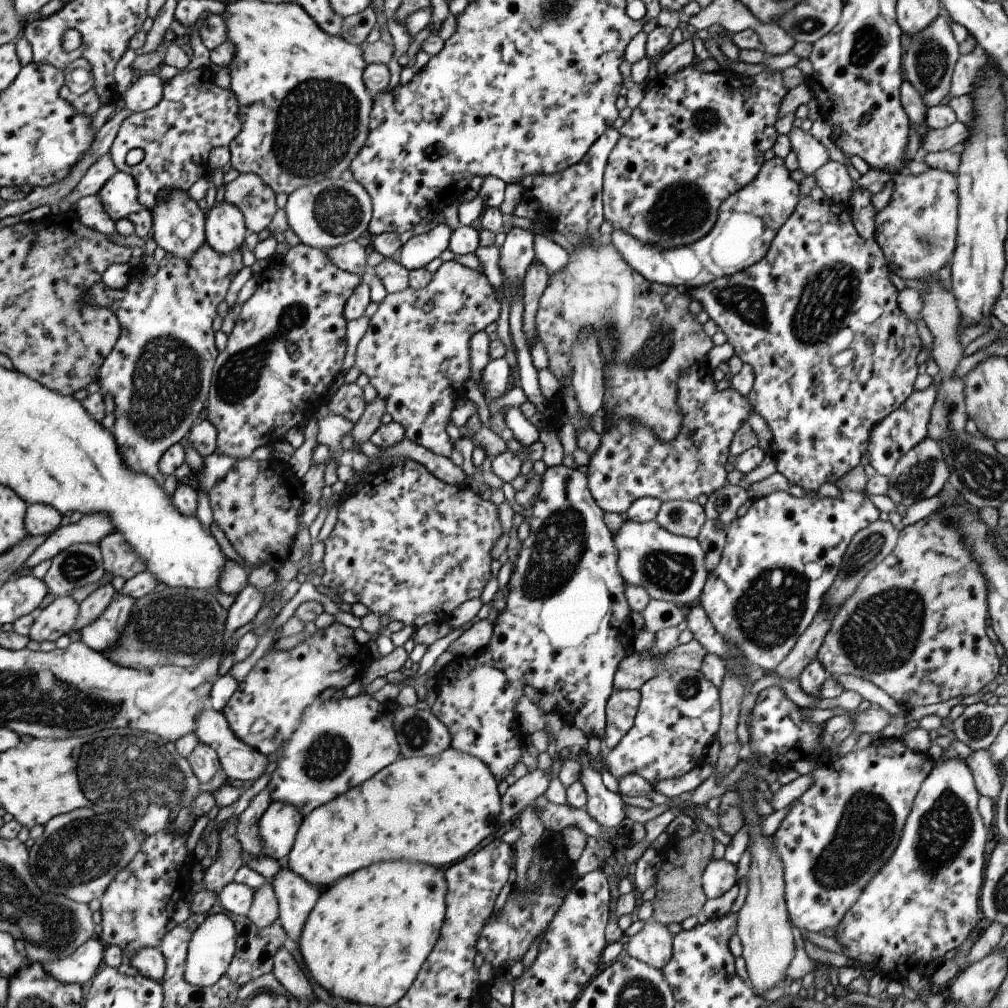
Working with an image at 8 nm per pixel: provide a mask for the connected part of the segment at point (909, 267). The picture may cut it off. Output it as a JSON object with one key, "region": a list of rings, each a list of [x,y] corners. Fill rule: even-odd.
{"region":[[[929,167],[925,172],[913,175],[906,172],[895,173],[892,178],[892,192],[881,210],[874,216],[875,242],[886,258],[888,269],[903,280],[925,279],[937,274],[941,266],[951,260],[955,248],[956,222],[958,217],[958,192],[956,175],[942,169]]]}

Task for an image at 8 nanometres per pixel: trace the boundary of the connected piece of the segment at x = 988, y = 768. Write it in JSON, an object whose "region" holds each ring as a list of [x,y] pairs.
{"region":[[[986,749],[974,751],[968,760],[963,761],[970,768],[977,792],[996,804],[1002,782],[999,781],[999,769],[992,763]]]}

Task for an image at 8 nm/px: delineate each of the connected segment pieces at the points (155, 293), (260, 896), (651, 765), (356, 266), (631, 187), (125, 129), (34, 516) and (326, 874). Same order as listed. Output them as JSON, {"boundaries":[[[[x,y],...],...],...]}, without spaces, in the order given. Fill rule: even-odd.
{"boundaries":[[[[205,243],[188,259],[165,253],[158,261],[158,269],[153,275],[132,268],[127,284],[120,290],[109,289],[98,280],[86,290],[86,295],[82,298],[87,305],[109,309],[118,320],[117,340],[99,367],[96,382],[100,388],[99,394],[110,394],[113,399],[114,419],[110,430],[119,456],[123,458],[123,464],[127,468],[139,474],[147,474],[161,486],[165,478],[158,469],[161,455],[168,446],[179,443],[184,438],[205,406],[214,360],[218,353],[213,343],[211,322],[229,282],[243,266],[239,249],[229,254],[219,254]]],[[[265,882],[254,889],[246,917],[257,928],[266,927],[277,921],[278,904],[269,882]]],[[[676,668],[663,671],[646,680],[639,688],[640,699],[631,728],[617,741],[605,756],[606,771],[619,780],[625,774],[638,774],[653,785],[665,778],[679,778],[691,768],[705,763],[707,747],[720,723],[720,696],[718,688],[705,680],[700,670]]],[[[356,241],[323,249],[326,252],[327,258],[341,270],[358,274],[361,278],[365,278],[371,274],[371,270],[365,267],[365,257],[369,249],[363,248]]],[[[695,65],[686,66],[673,74],[657,73],[654,78],[645,80],[643,85],[643,97],[639,104],[632,109],[629,118],[624,120],[623,125],[619,128],[617,142],[606,160],[602,174],[602,215],[611,224],[613,230],[623,231],[639,242],[659,251],[673,250],[675,247],[690,245],[703,238],[713,228],[720,204],[724,199],[747,186],[747,183],[755,178],[763,164],[765,150],[772,148],[777,138],[778,132],[775,130],[774,124],[777,120],[780,102],[787,91],[783,88],[779,72],[762,72],[752,77],[738,77],[729,70],[719,69],[713,72],[704,72],[697,69]]],[[[210,67],[183,69],[164,81],[161,100],[153,108],[127,116],[119,126],[107,154],[118,171],[135,179],[139,204],[150,212],[159,190],[187,191],[201,175],[207,174],[209,151],[215,147],[227,147],[240,128],[235,95],[230,89],[221,89],[213,83]],[[133,148],[142,150],[143,158],[139,163],[128,166],[125,154]]],[[[39,503],[26,506],[23,524],[27,535],[47,536],[64,522],[65,517],[51,506]]],[[[451,747],[437,756],[399,756],[373,774],[367,782],[308,812],[298,826],[283,864],[292,873],[320,889],[373,862],[407,860],[423,862],[442,870],[473,853],[499,828],[496,818],[500,811],[500,796],[496,785],[494,776],[483,762]]]]}

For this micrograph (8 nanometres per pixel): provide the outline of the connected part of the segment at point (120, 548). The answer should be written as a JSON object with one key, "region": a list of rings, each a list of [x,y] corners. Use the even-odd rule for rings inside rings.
{"region":[[[117,532],[99,541],[97,546],[102,554],[105,572],[113,577],[121,576],[126,581],[146,570],[142,558],[139,558],[139,555],[128,544],[125,544],[123,536]]]}

